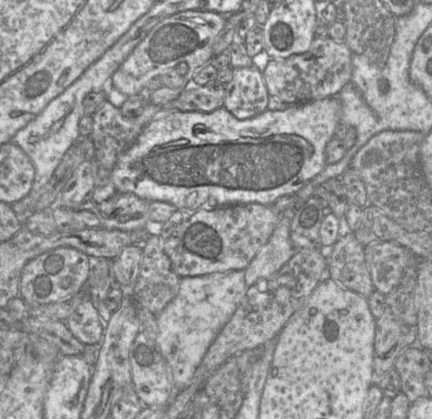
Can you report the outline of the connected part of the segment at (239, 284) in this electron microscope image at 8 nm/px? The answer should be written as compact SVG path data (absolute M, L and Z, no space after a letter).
M243 269L180 279L176 296L156 316L156 348L171 368L174 394L191 382L210 345L245 297L247 288Z

